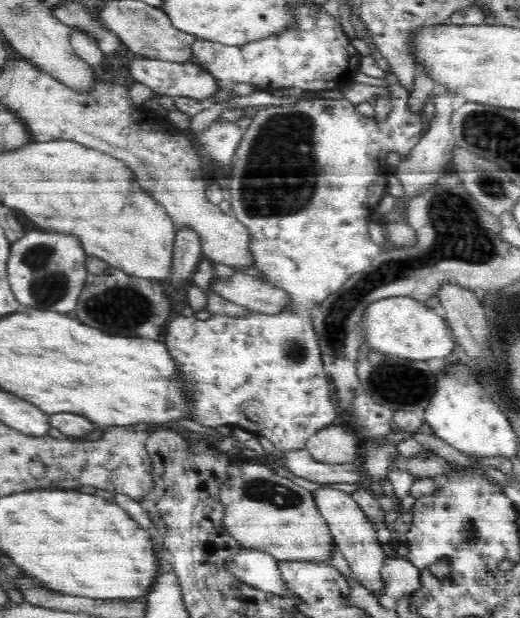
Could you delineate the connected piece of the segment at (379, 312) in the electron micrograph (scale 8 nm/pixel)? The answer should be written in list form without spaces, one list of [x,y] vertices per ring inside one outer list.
[[[409,296],[381,298],[367,309],[366,326],[363,327],[362,353],[376,351],[383,355],[407,357],[415,361],[447,359],[454,351],[453,341],[447,335],[446,319],[421,305]]]

